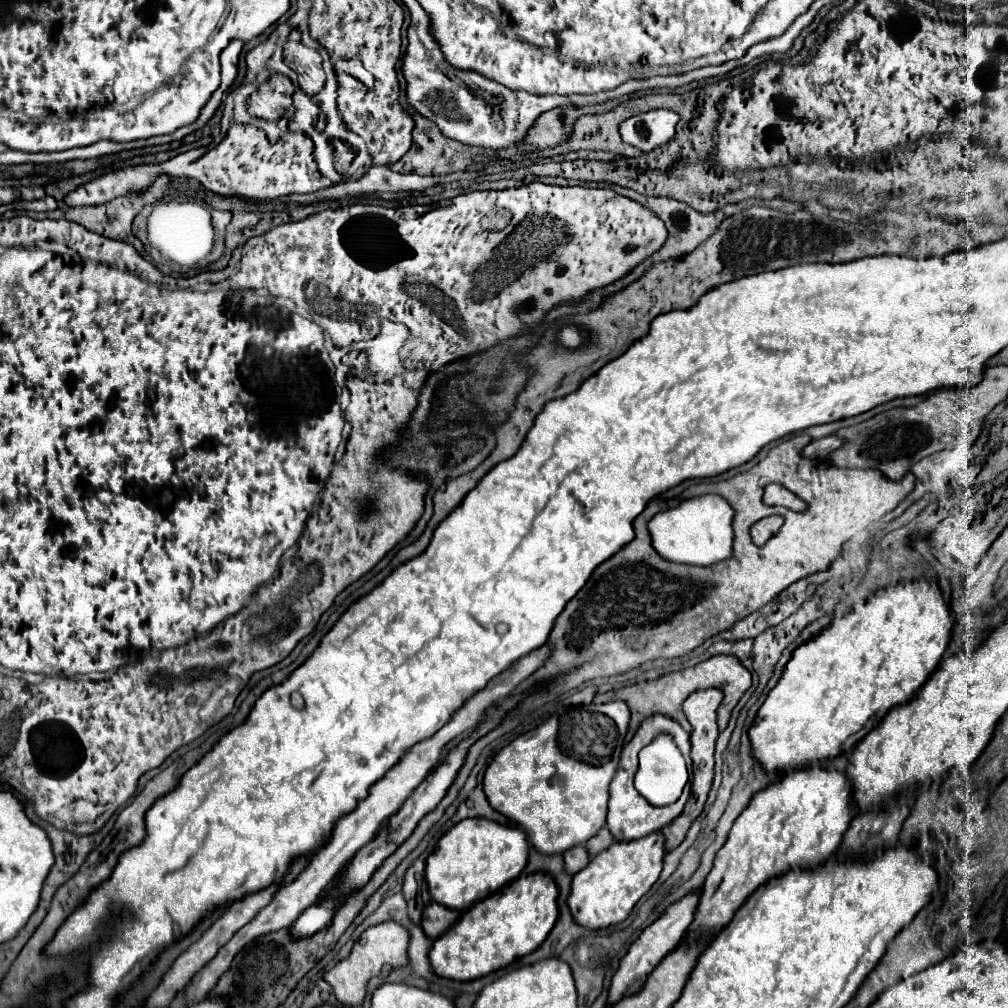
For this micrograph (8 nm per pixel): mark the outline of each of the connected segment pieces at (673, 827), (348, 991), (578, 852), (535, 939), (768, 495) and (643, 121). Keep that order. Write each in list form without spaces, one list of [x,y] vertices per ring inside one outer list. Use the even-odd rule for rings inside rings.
[[[710,688],[710,690],[700,690],[700,692],[694,692],[690,694],[682,708],[686,712],[686,718],[688,722],[692,724],[692,734],[690,734],[690,744],[692,744],[692,774],[694,774],[694,782],[692,782],[692,794],[690,794],[690,800],[686,802],[686,808],[682,812],[682,816],[678,816],[674,820],[674,824],[668,824],[666,828],[662,828],[662,834],[666,838],[666,852],[674,850],[686,836],[692,820],[704,810],[704,804],[706,804],[706,798],[708,798],[708,790],[712,786],[712,776],[714,776],[714,742],[718,738],[718,724],[716,724],[716,708],[720,706],[722,702],[722,692],[718,688]]]
[[[382,922],[378,926],[370,926],[368,930],[362,932],[362,936],[356,940],[350,956],[346,960],[340,960],[332,970],[324,974],[324,980],[334,988],[334,994],[340,1004],[344,1006],[358,1006],[362,1004],[366,996],[366,984],[372,976],[378,976],[384,964],[390,964],[392,968],[396,966],[406,966],[408,964],[408,930],[402,928],[396,922]]]
[[[576,846],[576,848],[572,848],[572,850],[568,850],[564,854],[564,868],[570,874],[580,872],[588,862],[590,862],[590,856],[588,856],[588,852],[586,852],[584,846]]]
[[[546,874],[518,876],[494,896],[478,902],[462,914],[462,918],[446,930],[430,948],[430,964],[436,976],[468,982],[486,976],[510,962],[534,952],[552,930],[558,918],[558,888]]]
[[[768,484],[766,492],[764,492],[764,502],[766,504],[776,504],[776,506],[786,506],[794,512],[804,512],[806,510],[806,502],[800,500],[796,494],[792,494],[790,490],[786,490],[780,484]]]
[[[650,110],[636,114],[620,124],[620,136],[626,144],[652,152],[654,148],[672,140],[680,116],[672,110]]]

